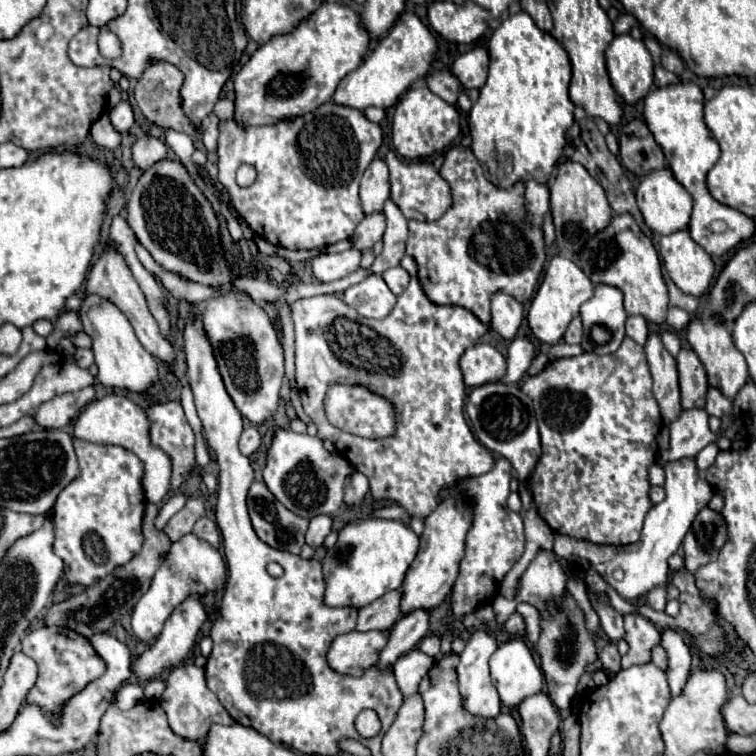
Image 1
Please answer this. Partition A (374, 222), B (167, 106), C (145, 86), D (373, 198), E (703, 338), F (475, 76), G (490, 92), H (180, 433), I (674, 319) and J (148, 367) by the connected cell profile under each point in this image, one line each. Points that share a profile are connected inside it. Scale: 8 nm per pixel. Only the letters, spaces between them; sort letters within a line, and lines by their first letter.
A
B C
D
E
F
G
H
I
J

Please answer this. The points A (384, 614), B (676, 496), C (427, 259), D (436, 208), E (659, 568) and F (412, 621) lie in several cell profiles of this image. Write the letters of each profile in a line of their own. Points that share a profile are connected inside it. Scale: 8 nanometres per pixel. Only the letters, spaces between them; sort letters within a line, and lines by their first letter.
A
B E
C
D
F

